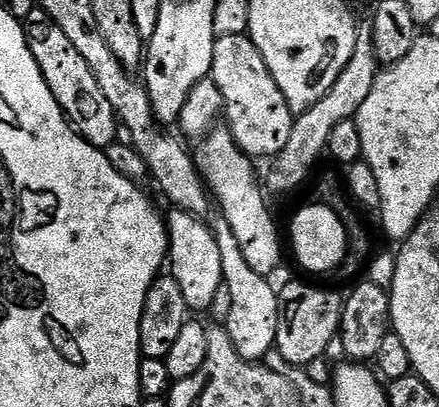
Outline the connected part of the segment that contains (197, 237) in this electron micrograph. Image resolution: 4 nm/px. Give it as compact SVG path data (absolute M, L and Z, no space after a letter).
M172 209L169 214L166 217L166 224L170 275L178 279L178 287L182 287L182 296L186 299L189 310L208 311L214 303L214 295L224 283L222 251L218 251L216 235L212 232L211 226L201 217L195 217L181 209Z

